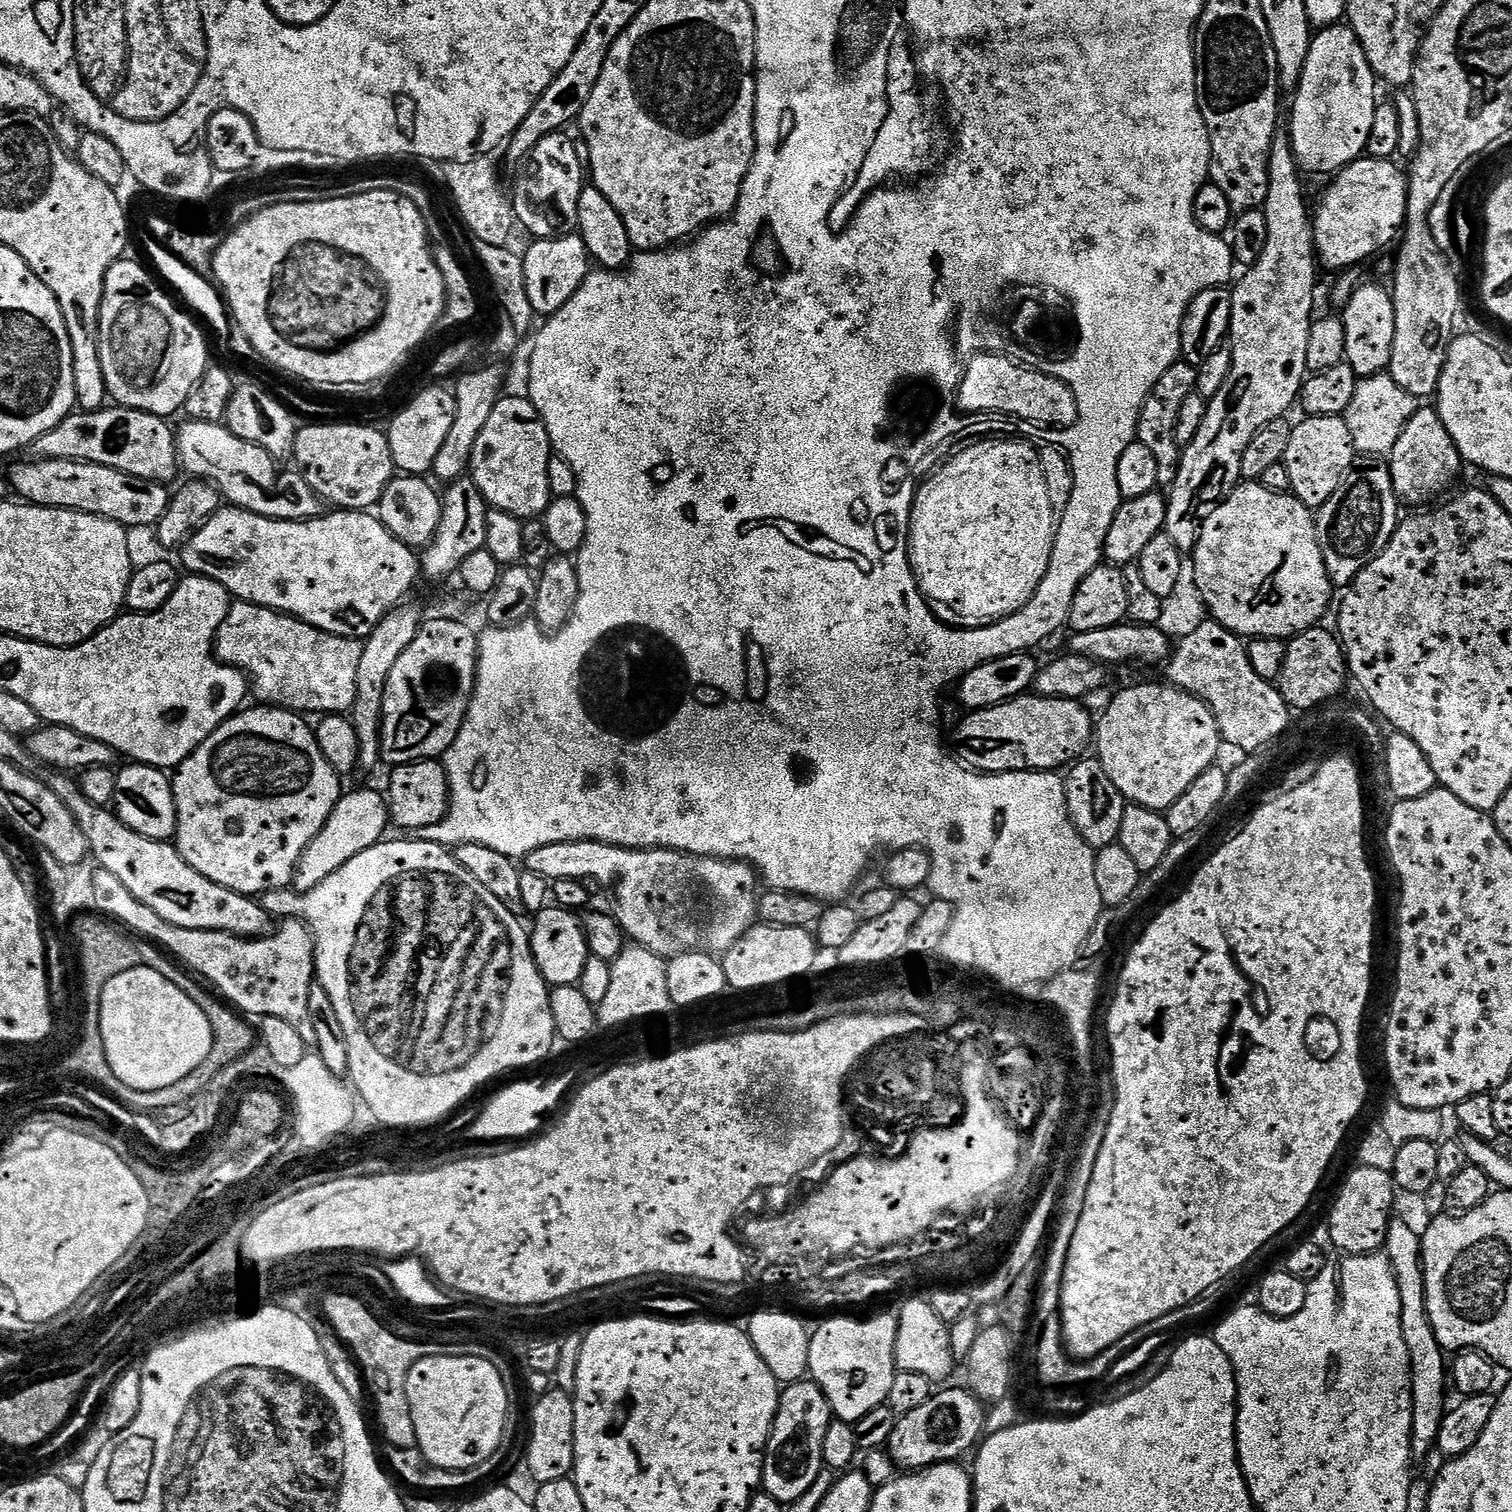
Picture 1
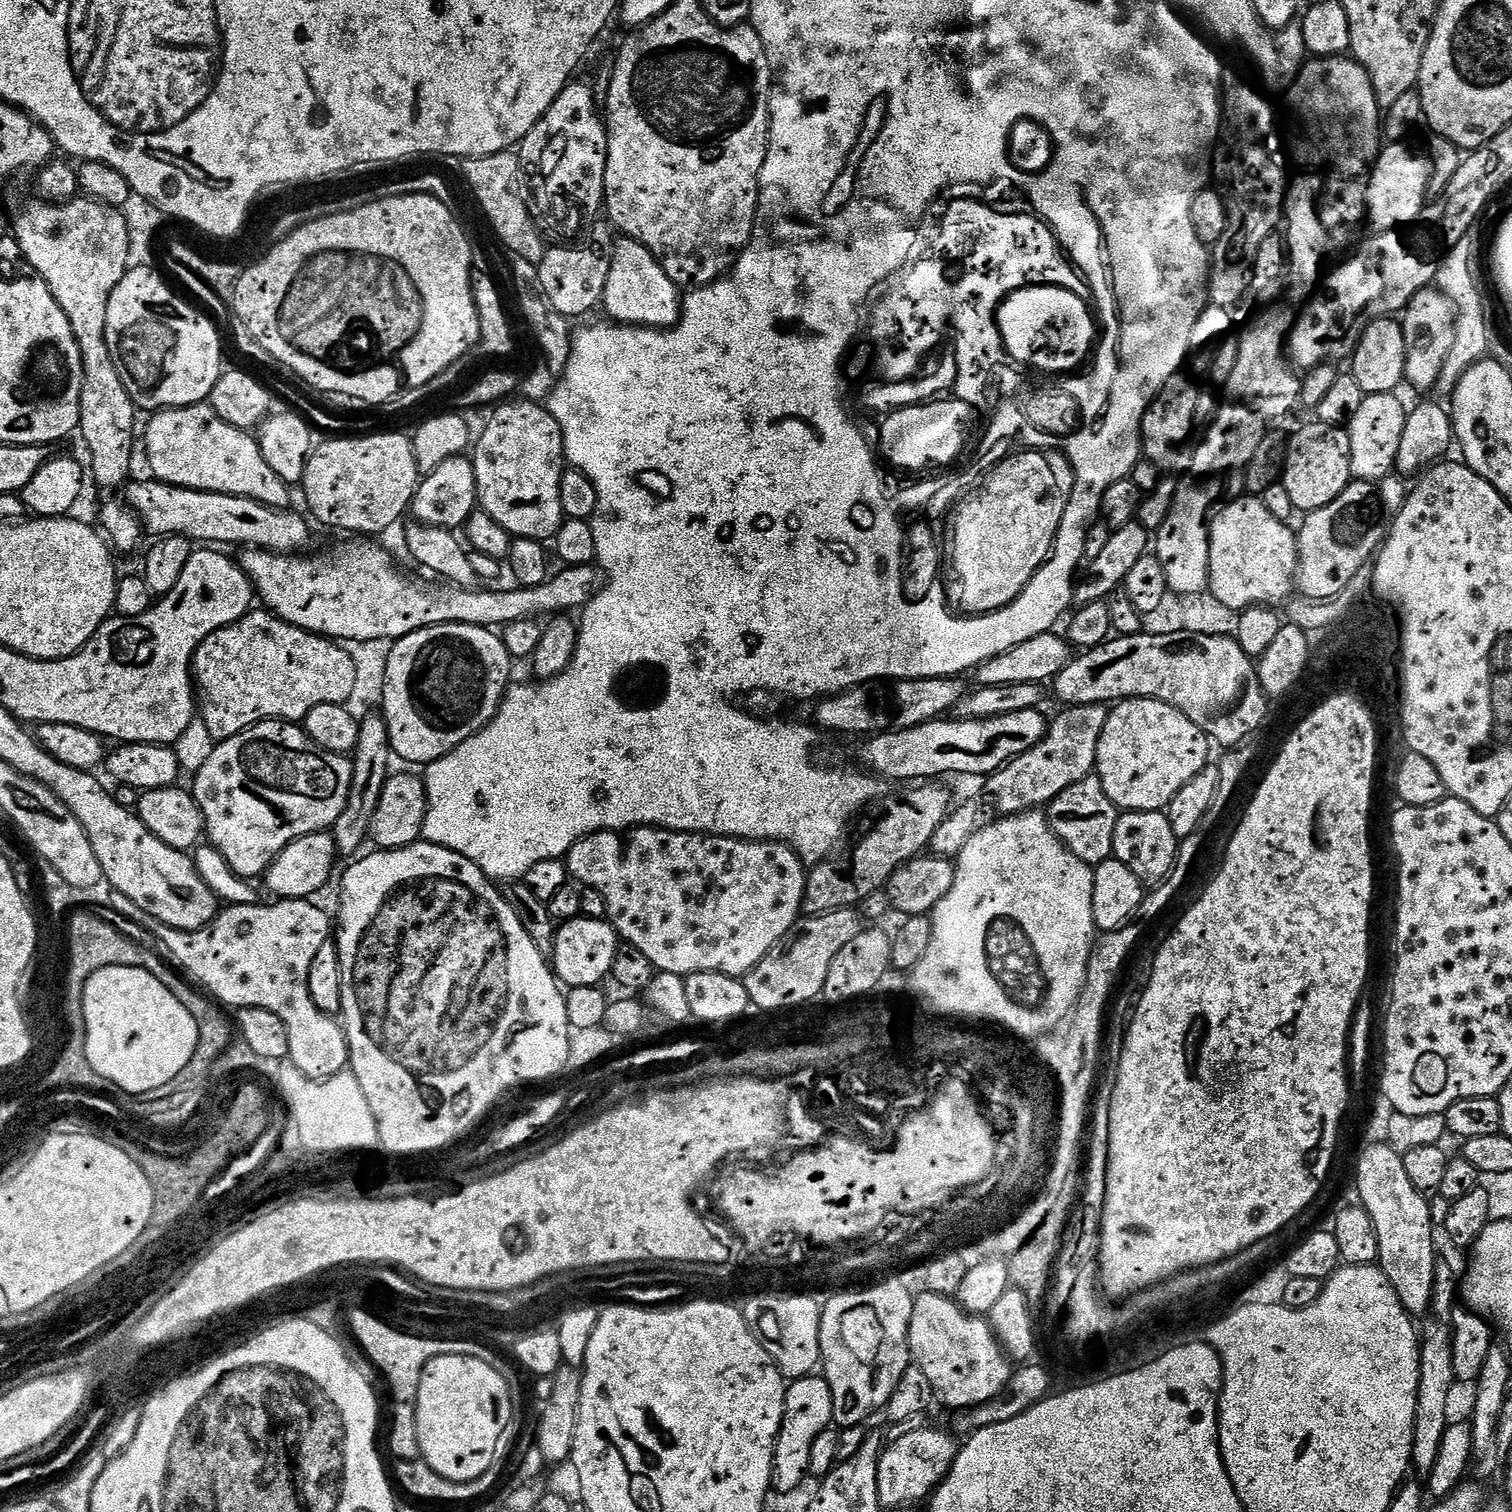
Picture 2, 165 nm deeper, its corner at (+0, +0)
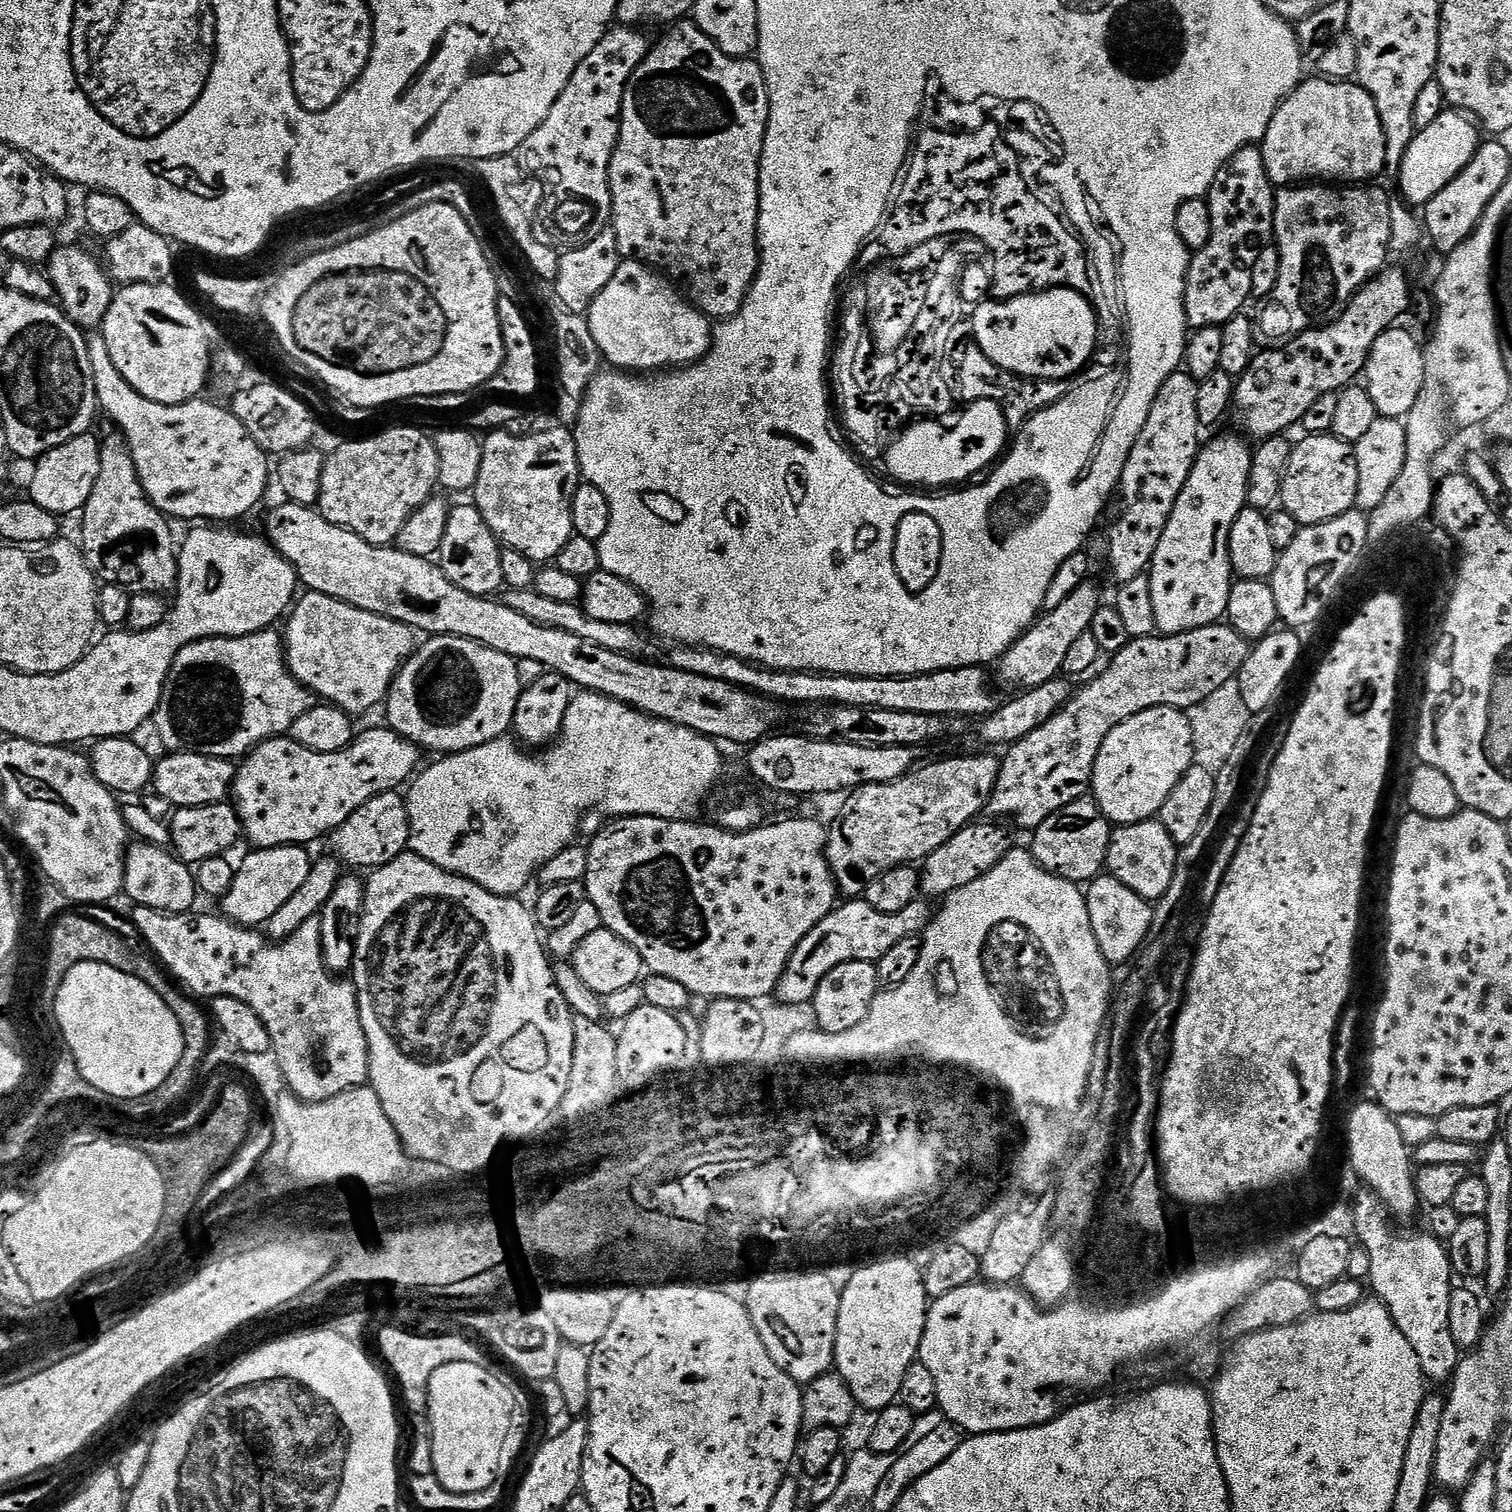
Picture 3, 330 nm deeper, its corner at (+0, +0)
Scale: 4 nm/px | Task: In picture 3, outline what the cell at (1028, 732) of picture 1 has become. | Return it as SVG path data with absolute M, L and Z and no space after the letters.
M769 734L747 749L748 768L758 783L765 784L776 792L789 792L792 796L812 796L815 792L843 793L864 784L885 784L907 776L917 763L915 760L918 752L915 748L879 748L838 739L817 740L807 734L776 735Z

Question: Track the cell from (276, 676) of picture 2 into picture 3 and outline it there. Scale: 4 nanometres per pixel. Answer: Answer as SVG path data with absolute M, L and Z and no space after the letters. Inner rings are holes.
M279 631L251 632L245 636L214 636L188 644L174 658L164 693L156 707L154 725L168 752L197 752L235 761L257 748L263 740L291 733L294 722L318 703L312 692L299 684L288 668L284 642ZM168 716L180 724L196 723L196 728L168 728Z

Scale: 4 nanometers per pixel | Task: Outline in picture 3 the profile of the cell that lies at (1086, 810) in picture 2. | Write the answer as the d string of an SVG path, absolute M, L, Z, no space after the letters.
M1085 798L1062 806L1046 822L1042 822L1031 833L1030 851L1033 858L1050 874L1074 884L1091 882L1105 871L1108 862L1108 847L1113 825L1104 817L1095 799Z

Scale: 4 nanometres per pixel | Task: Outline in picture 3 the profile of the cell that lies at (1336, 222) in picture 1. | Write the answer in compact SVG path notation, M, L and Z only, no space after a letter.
M1446 110L1438 114L1438 118L1430 122L1430 126L1419 129L1413 136L1398 169L1402 192L1400 194L1403 199L1409 205L1423 206L1430 202L1430 198L1434 198L1434 194L1438 194L1438 190L1450 186L1450 182L1458 178L1458 174L1479 150L1482 143L1479 131L1481 132L1481 129L1459 110Z

